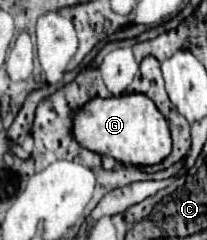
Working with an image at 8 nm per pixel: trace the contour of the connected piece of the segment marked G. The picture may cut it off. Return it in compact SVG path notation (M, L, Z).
M146 94L94 98L94 102L88 102L78 114L74 114L74 138L78 138L88 150L112 156L126 166L158 164L172 150L168 122Z

